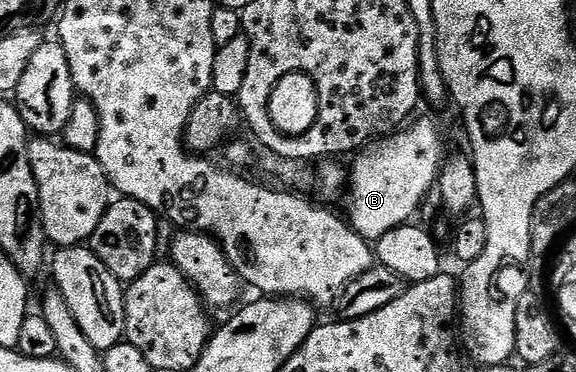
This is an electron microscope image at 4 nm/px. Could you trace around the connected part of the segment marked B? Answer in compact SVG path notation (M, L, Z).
M430 119L413 123L367 143L353 156L354 168L348 171L348 222L367 241L377 241L384 233L409 224L426 194L435 190L444 162L442 135Z

